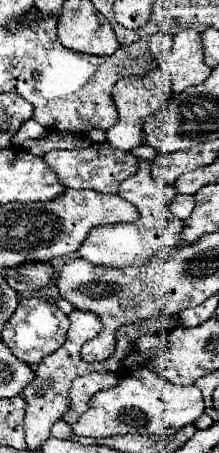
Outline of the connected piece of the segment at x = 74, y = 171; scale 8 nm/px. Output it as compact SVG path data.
M108 142L92 144L84 150L54 150L48 152L44 160L68 188L74 190L92 188L104 194L118 194L120 182L138 170L138 158L132 152L120 152L112 148Z

